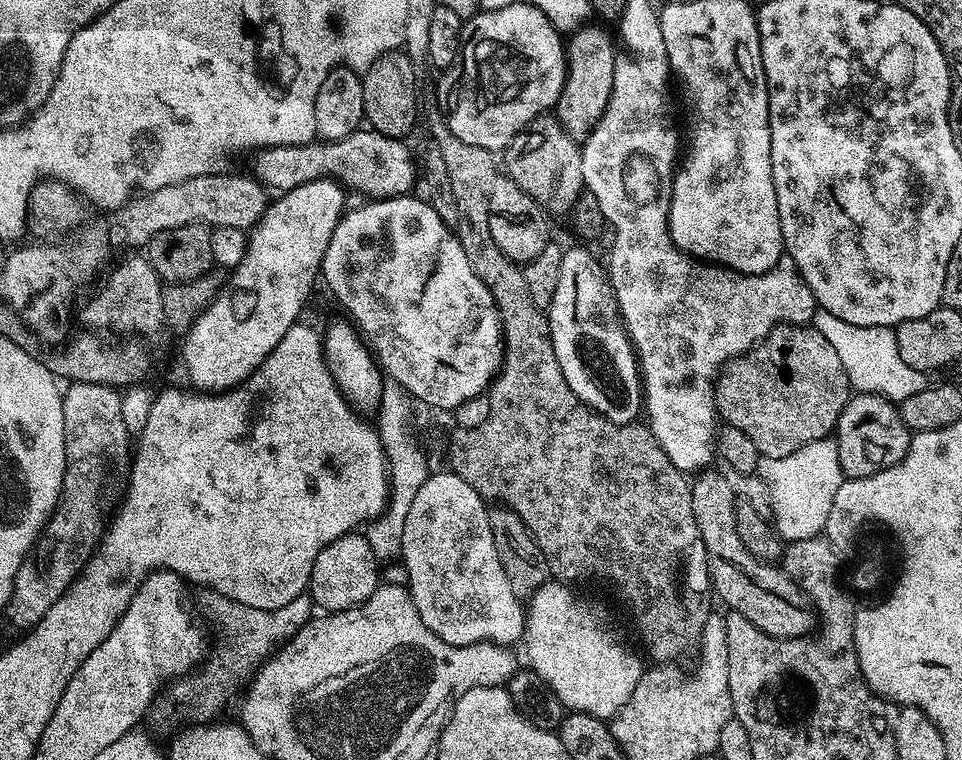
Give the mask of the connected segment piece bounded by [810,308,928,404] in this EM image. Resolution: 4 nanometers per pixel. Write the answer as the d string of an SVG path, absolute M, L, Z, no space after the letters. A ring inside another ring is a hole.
M821 308L817 309L810 322L813 328L818 330L818 334L837 352L838 360L847 374L848 383L856 392L878 393L899 404L928 386L925 373L906 366L902 361L897 350L895 331L884 327L850 326L850 322L845 322Z

